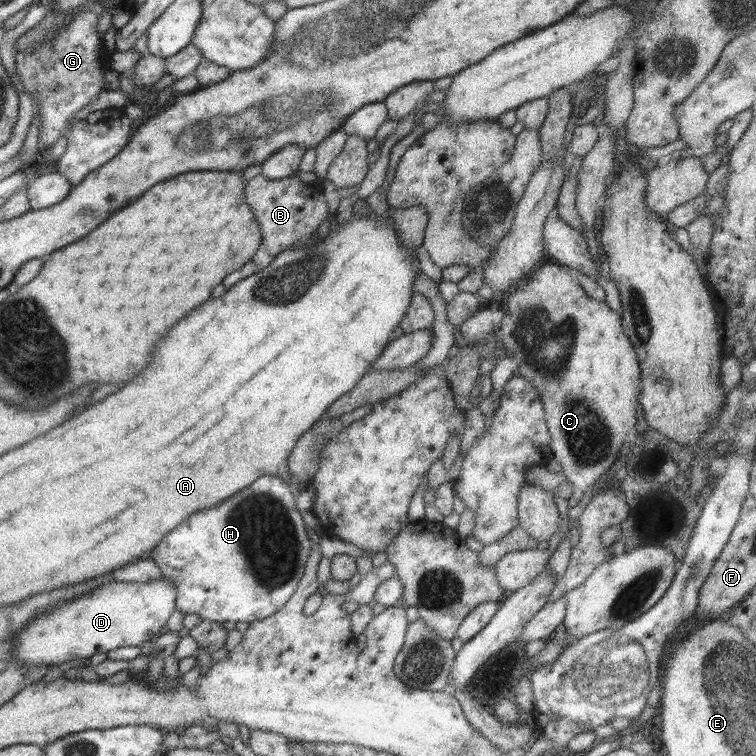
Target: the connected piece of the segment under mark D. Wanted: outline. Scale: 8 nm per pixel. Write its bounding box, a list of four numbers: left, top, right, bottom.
[12,576,175,666]

